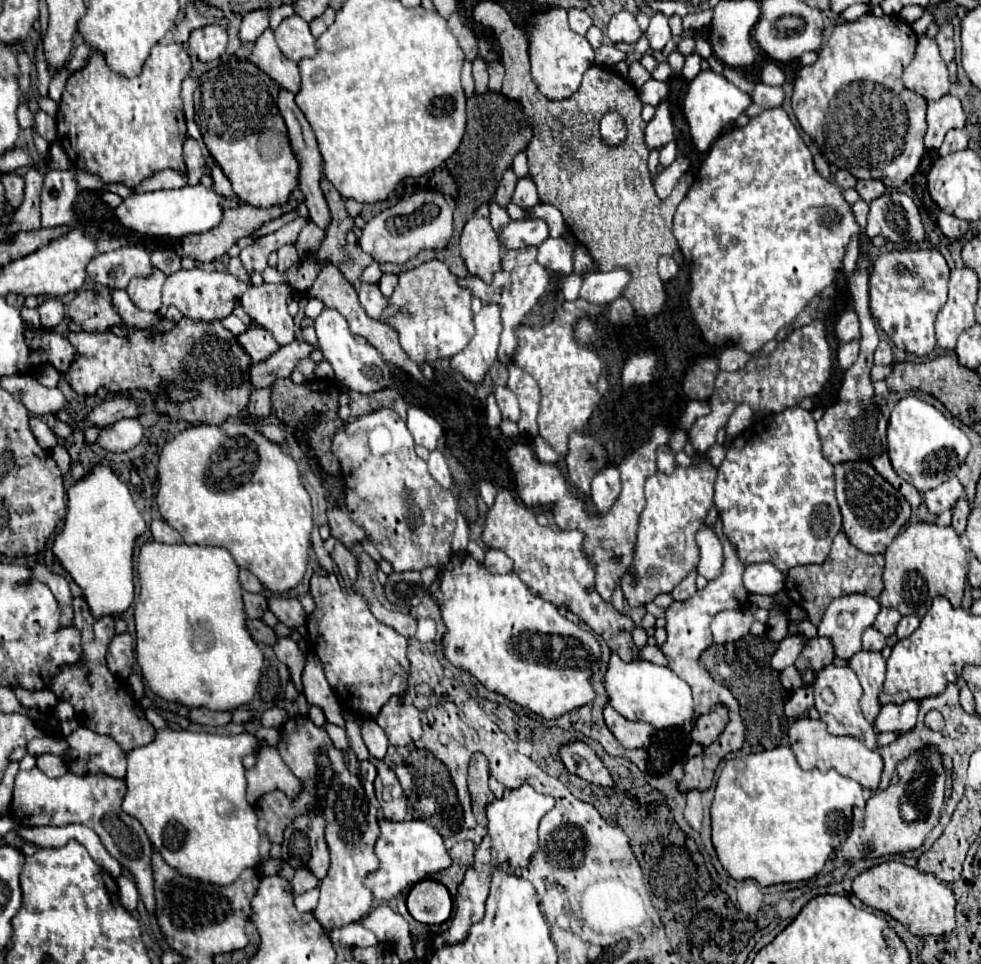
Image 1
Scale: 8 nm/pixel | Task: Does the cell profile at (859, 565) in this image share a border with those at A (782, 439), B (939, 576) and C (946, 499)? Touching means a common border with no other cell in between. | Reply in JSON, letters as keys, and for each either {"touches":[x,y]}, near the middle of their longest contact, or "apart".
{"A":{"touches":[817,563]},"B":{"touches":[882,577]},"C":"apart"}

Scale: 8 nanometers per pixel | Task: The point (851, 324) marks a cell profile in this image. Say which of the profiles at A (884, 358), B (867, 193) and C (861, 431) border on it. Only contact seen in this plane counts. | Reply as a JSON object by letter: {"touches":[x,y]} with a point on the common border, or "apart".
{"A":"apart","B":"apart","C":{"touches":[858,320]}}

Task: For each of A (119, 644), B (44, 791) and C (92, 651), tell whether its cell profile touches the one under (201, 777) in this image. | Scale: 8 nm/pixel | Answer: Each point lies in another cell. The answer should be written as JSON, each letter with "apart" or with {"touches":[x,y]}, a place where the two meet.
{"A":"apart","B":{"touches":[134,817]},"C":{"touches":[143,744]}}

